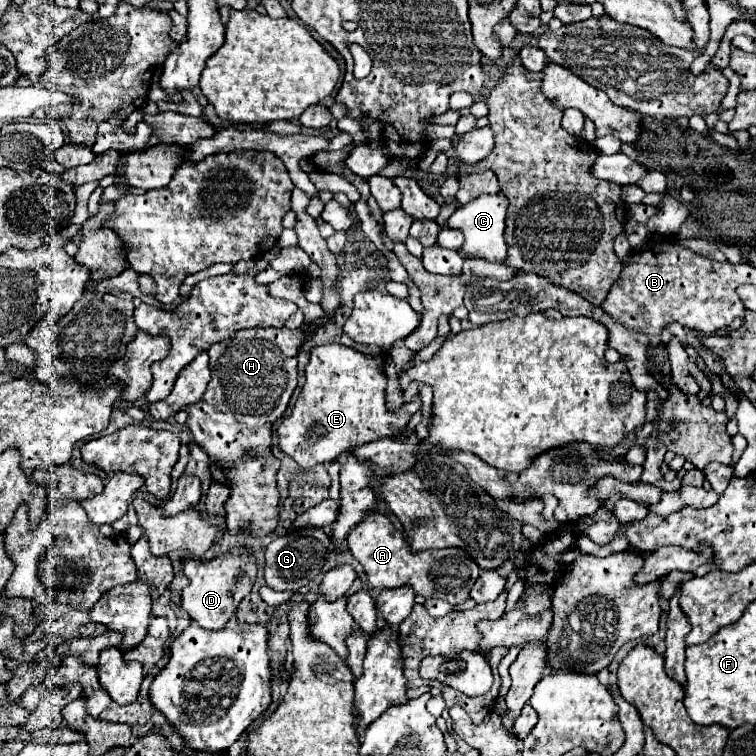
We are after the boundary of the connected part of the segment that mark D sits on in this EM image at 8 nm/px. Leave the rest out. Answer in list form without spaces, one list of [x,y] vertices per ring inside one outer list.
[[[232,549],[228,555],[200,563],[196,559],[184,561],[184,575],[190,579],[188,587],[180,591],[180,607],[202,629],[222,629],[234,615],[238,603],[252,591],[256,581],[256,561],[244,549]]]

